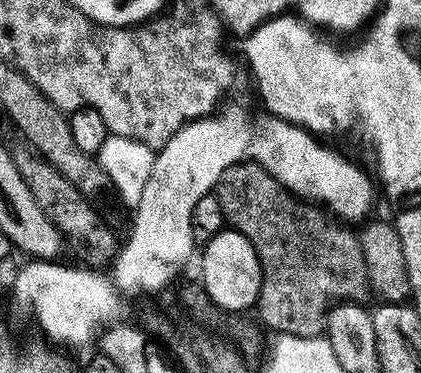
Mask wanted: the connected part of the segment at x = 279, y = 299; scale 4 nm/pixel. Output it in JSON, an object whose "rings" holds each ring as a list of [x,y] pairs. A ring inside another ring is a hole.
{"rings":[[[243,162],[232,163],[229,168],[219,177],[215,194],[219,201],[219,209],[223,209],[223,217],[226,224],[232,230],[243,233],[243,237],[247,237],[247,241],[251,241],[251,245],[255,249],[255,257],[259,257],[259,265],[261,266],[261,284],[259,285],[259,297],[255,304],[255,312],[270,327],[270,332],[279,335],[294,335],[295,337],[318,337],[325,330],[325,318],[329,315],[329,310],[336,303],[358,303],[362,302],[364,295],[370,294],[369,282],[367,281],[367,267],[363,261],[363,249],[357,240],[358,232],[352,226],[346,225],[342,220],[332,216],[324,207],[310,203],[306,200],[297,198],[292,195],[287,188],[279,185],[279,181],[275,181],[275,177],[271,177],[271,173],[267,173],[267,169],[263,169],[257,163]]]}

